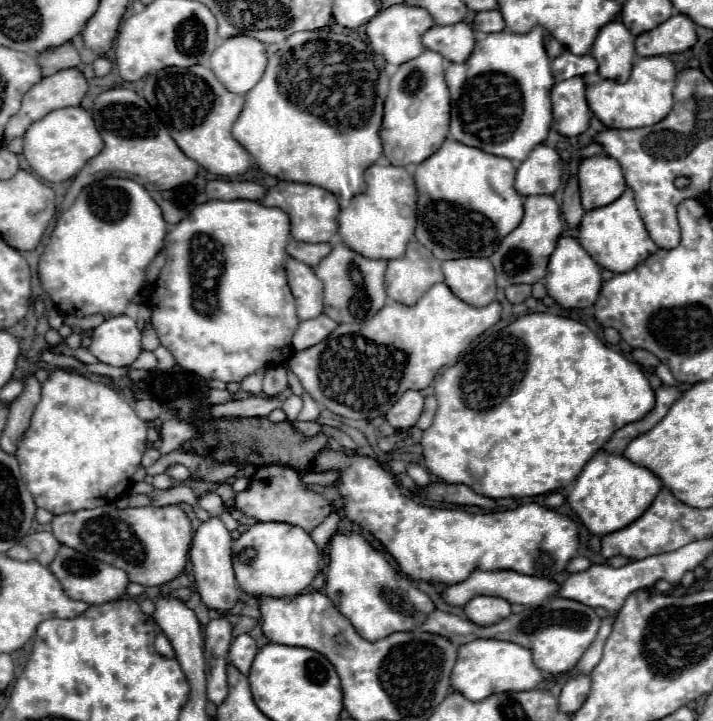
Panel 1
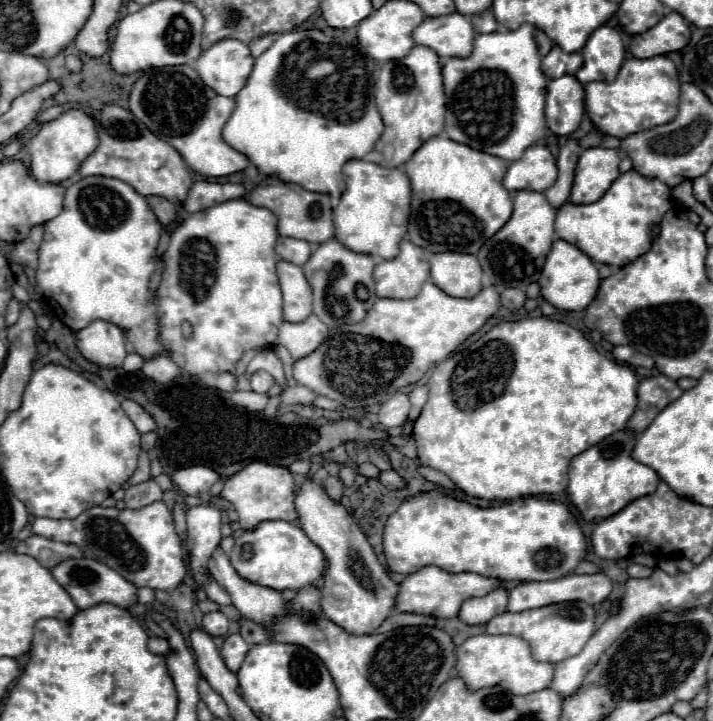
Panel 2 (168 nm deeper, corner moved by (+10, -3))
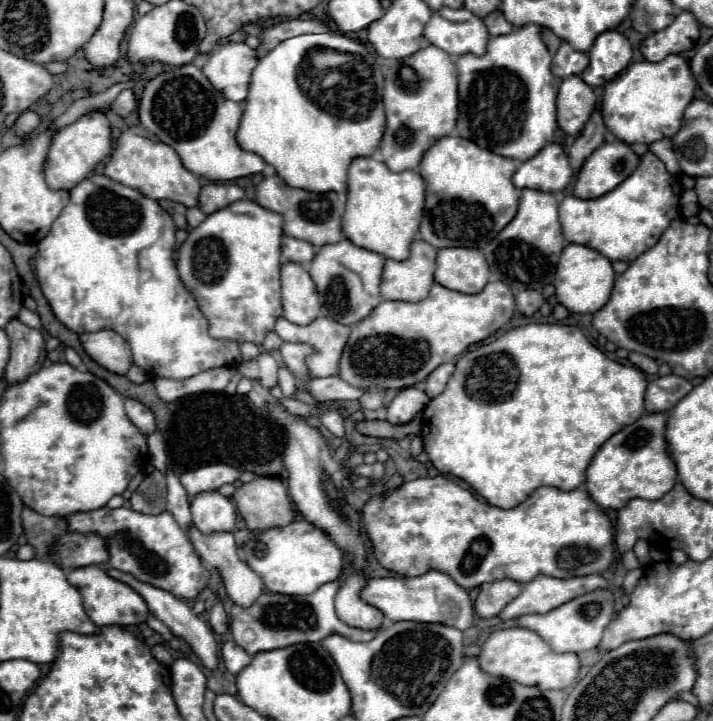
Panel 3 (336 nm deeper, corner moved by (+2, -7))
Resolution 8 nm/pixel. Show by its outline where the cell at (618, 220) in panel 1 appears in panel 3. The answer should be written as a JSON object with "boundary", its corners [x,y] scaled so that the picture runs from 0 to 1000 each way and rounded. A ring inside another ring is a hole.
{"boundary":[[[909,209],[909,212],[900,215],[900,223],[892,232],[892,237],[881,248],[875,248],[875,254],[870,254],[870,259],[858,262],[853,270],[844,270],[842,276],[825,276],[825,279],[808,276],[805,270],[797,270],[785,282],[783,298],[785,298],[785,312],[788,312],[791,331],[797,337],[822,340],[822,343],[844,351],[856,362],[884,365],[892,356],[898,356],[903,348],[917,343],[923,337],[926,326],[942,309],[942,304],[945,304],[945,273],[948,273],[948,301],[954,298],[954,268],[957,268],[957,257],[951,254],[951,248],[945,248],[934,237],[934,229],[917,212]]]}

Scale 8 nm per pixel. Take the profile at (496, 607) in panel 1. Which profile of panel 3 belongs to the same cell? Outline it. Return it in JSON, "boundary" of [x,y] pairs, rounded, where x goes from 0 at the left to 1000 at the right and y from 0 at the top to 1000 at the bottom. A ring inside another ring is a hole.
{"boundary":[[[704,803],[704,806],[696,806],[696,809],[676,811],[673,825],[665,834],[665,847],[676,859],[690,859],[690,856],[701,853],[701,847],[718,831],[724,831],[727,822],[729,822],[729,811],[718,803]]]}

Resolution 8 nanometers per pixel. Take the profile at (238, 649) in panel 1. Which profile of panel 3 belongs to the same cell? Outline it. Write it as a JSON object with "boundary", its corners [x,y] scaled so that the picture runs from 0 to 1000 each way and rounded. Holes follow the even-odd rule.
{"boundary":[[[320,889],[320,892],[314,892],[311,895],[311,914],[314,914],[314,922],[317,922],[317,928],[323,931],[323,933],[337,933],[342,925],[348,925],[348,920],[353,917],[353,911],[337,897],[337,895],[331,895],[328,889]]]}

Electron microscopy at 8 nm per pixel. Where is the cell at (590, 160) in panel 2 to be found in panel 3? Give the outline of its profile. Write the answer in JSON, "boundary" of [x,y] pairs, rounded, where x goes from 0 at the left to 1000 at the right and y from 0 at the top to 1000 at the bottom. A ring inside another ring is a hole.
{"boundary":[[[875,196],[844,198],[813,234],[805,270],[813,276],[839,276],[864,262],[892,232],[898,218]]]}

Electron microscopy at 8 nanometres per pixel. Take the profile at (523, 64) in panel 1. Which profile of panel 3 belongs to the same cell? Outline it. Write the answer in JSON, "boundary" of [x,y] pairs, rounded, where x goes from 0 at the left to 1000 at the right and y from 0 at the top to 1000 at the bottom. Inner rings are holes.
{"boundary":[[[741,35],[721,40],[712,49],[687,51],[684,71],[676,79],[648,76],[640,85],[642,96],[642,132],[645,132],[645,162],[640,182],[648,193],[665,196],[670,204],[684,207],[696,215],[741,223],[757,204],[763,204],[780,182],[780,110],[771,101],[774,76],[757,54],[757,37]]]}

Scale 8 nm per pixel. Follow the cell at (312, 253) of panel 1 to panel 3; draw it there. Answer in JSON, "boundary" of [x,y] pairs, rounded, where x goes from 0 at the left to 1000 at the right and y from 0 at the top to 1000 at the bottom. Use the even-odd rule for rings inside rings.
{"boundary":[[[396,329],[396,359],[410,365],[435,365],[440,359],[440,343],[412,329]]]}

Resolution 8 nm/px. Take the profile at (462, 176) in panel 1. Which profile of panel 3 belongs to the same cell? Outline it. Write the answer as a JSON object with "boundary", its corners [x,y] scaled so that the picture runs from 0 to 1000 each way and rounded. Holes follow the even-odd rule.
{"boundary":[[[631,187],[614,193],[592,218],[586,240],[597,251],[597,287],[589,329],[612,345],[668,343],[679,345],[724,298],[729,265],[718,259],[724,223],[690,215],[668,198]]]}

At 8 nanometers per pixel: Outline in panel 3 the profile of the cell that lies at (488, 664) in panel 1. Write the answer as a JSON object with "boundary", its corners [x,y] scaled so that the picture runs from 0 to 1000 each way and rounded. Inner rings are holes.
{"boundary":[[[732,870],[693,875],[673,897],[670,917],[673,917],[676,933],[682,936],[704,939],[710,945],[721,945],[741,953],[755,953],[760,958],[799,953],[813,931],[811,908],[780,908],[749,875],[741,875]]]}

